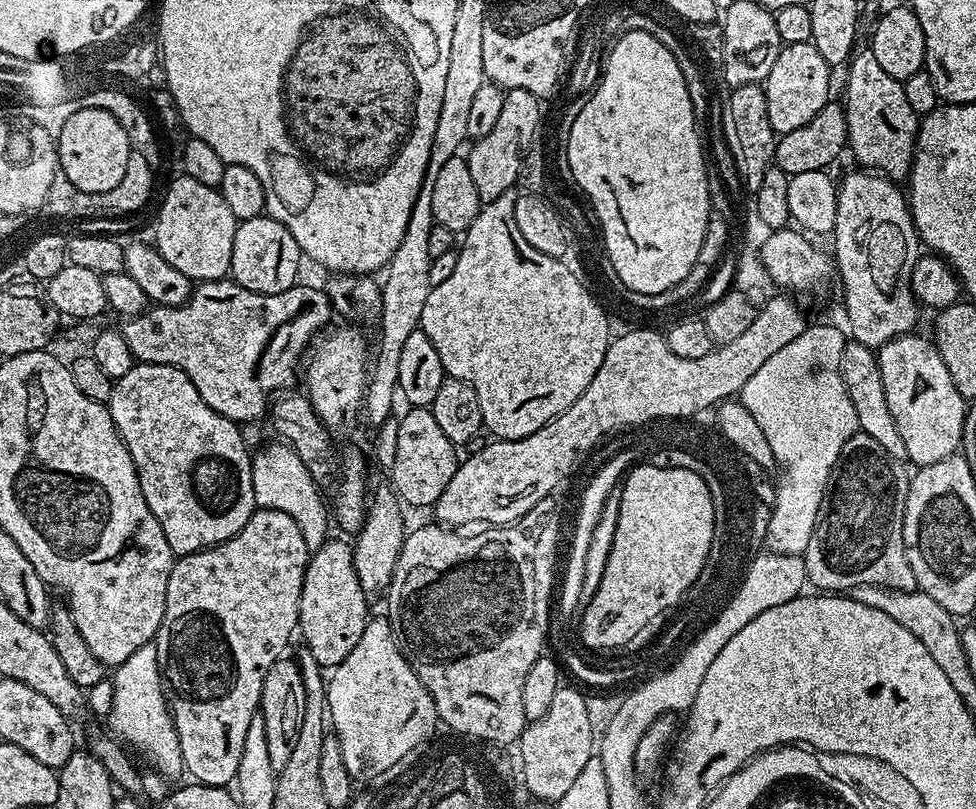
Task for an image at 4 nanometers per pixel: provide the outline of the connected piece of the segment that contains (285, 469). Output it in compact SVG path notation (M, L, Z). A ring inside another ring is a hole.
M288 442L275 443L268 444L257 452L255 449L252 456L252 485L256 507L282 510L282 514L290 514L290 518L298 522L298 530L302 530L302 538L306 540L308 549L318 549L330 536L328 532L329 509L325 501L324 504L320 501L321 493L318 491L317 482L309 474L308 467L296 453L295 447Z

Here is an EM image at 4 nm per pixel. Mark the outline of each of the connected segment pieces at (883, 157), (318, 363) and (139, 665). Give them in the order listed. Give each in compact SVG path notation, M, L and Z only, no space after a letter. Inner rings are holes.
M864 46L864 49L862 48L853 53L848 63L849 78L844 95L848 136L847 145L849 151L851 152L852 150L855 158L861 163L859 164L861 167L878 171L887 179L900 182L911 175L913 150L916 148L916 136L920 117L915 110L911 109L903 83L890 77L890 74L887 74L886 70L878 65L878 58L875 58L871 47Z
M356 326L344 327L348 328L329 327L309 347L302 368L302 384L304 380L307 398L321 423L332 430L336 430L355 408L361 407L370 360L370 344L368 348L363 334L359 332L361 329Z
M155 643L138 646L126 662L115 665L113 684L111 731L125 745L137 748L164 776L184 776L186 769L182 758L182 746L178 742L178 730L172 721L169 697L164 697L166 684L160 675L160 663L156 657Z

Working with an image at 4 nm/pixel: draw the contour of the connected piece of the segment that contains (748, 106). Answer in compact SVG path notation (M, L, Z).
M747 84L732 88L722 108L722 123L724 137L734 154L741 185L754 194L758 186L762 186L762 174L766 174L766 170L773 167L778 139L778 133L770 126L770 114L763 87L760 84Z

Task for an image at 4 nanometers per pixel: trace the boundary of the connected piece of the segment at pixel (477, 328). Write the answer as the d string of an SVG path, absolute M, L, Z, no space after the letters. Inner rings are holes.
M511 188L506 190L506 194L502 194L496 200L487 201L481 207L478 218L474 218L474 222L459 241L454 270L450 273L450 278L446 278L446 282L441 284L433 284L426 298L426 306L422 306L420 319L420 328L430 338L430 342L434 342L434 350L438 350L438 358L442 358L445 373L474 386L474 394L478 394L478 406L482 406L484 428L493 437L501 440L526 438L542 430L542 426L546 426L555 416L566 411L586 390L586 386L590 386L594 374L598 374L598 366L602 366L602 358L606 358L606 350L610 343L607 330L609 313L604 313L603 306L592 297L592 292L583 279L572 280L572 272L568 272L568 268L560 268L556 260L548 260L548 256L540 256L540 252L532 252L532 248L524 244L524 236L516 232L516 220L512 220L512 208L516 208L512 200L516 200L516 196L512 196Z

